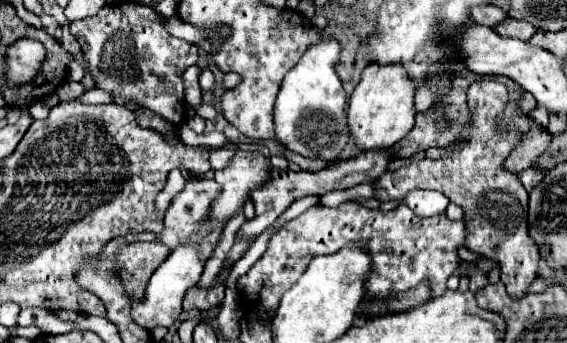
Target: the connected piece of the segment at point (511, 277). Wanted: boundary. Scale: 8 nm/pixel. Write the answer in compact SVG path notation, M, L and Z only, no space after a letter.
M494 79L474 81L468 89L468 107L474 125L466 137L456 141L456 145L464 143L464 147L442 159L420 159L398 171L386 171L376 183L372 183L372 187L378 201L400 199L412 189L434 189L462 207L464 223L468 223L464 247L482 257L496 259L508 295L520 299L530 291L532 281L538 277L540 253L538 245L528 235L528 193L518 175L504 169L504 159L518 143L514 131L508 133L496 127L496 117L504 111L506 99L508 91L502 83Z

